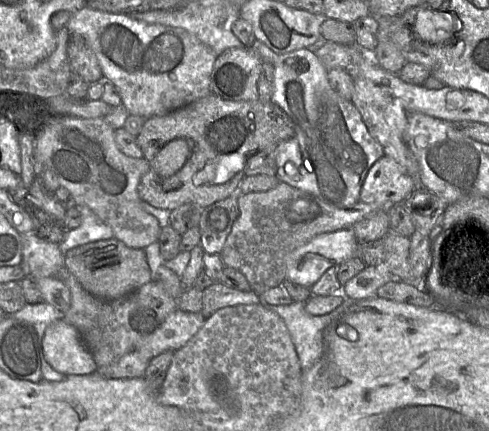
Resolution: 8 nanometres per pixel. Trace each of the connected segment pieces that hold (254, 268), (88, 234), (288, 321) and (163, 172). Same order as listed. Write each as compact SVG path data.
M280 182L275 188L271 190L264 191L264 192L248 192L248 193L240 194L238 196L238 216L235 222L233 223L232 229L229 235L227 236L226 242L223 246L220 256L225 266L228 266L228 267L231 267L231 268L234 268L240 271L248 280L251 286L251 290L254 291L257 295L262 295L268 289L276 287L276 286L280 286L282 282L286 279L286 257L293 250L306 244L308 241L310 241L312 238L314 238L315 236L319 234L333 232L339 229L351 228L356 222L367 217L369 214L377 210L387 210L387 208L389 207L370 205L370 204L366 204L360 201L358 201L356 204L350 207L338 207L329 202L324 201L323 199L315 195L299 190L286 183Z
M79 207L82 223L73 230L67 230L59 248L64 255L68 250L99 240L108 240L114 237L110 226L102 222L89 208Z
M345 298L336 309L324 315L311 315L305 310L305 302L293 301L288 305L266 305L284 321L302 368L310 369L324 350L324 330L329 323L358 300Z
M175 139L161 147L153 160L156 173L167 178L181 169L190 154L190 144L187 139Z

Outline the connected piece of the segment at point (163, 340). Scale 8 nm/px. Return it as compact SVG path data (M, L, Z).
M176 309L147 337L153 356L166 351L177 351L200 330L206 318L201 312L192 313Z

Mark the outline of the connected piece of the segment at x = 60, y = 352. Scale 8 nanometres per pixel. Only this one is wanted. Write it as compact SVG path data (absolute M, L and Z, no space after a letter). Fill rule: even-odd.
M64 318L46 328L42 350L50 366L65 376L92 374L98 368L77 329Z

